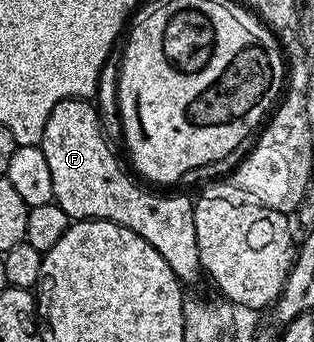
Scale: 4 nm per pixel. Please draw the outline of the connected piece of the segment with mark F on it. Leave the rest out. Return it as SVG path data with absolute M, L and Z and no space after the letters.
M66 98L48 116L48 124L44 128L41 148L48 159L48 169L52 171L52 192L54 201L71 220L89 220L99 218L105 222L115 222L148 240L164 260L168 260L168 268L177 276L179 282L189 284L198 277L203 277L202 261L198 255L196 244L196 220L194 219L194 202L182 194L149 194L141 190L124 171L118 170L118 162L102 135L102 126L98 123L98 114L90 107L89 101L80 98Z

